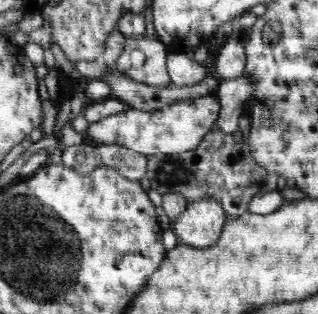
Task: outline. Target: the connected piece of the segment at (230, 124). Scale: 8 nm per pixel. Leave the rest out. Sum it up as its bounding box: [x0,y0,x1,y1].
[216,76,252,134]

